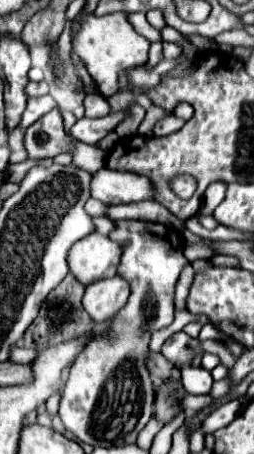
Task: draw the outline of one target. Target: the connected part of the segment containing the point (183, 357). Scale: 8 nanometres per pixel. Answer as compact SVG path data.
M184 331L174 333L164 345L162 345L162 355L172 361L172 363L182 363L188 365L190 359L194 357L194 353L200 349L200 341L192 339L190 335L186 335Z

